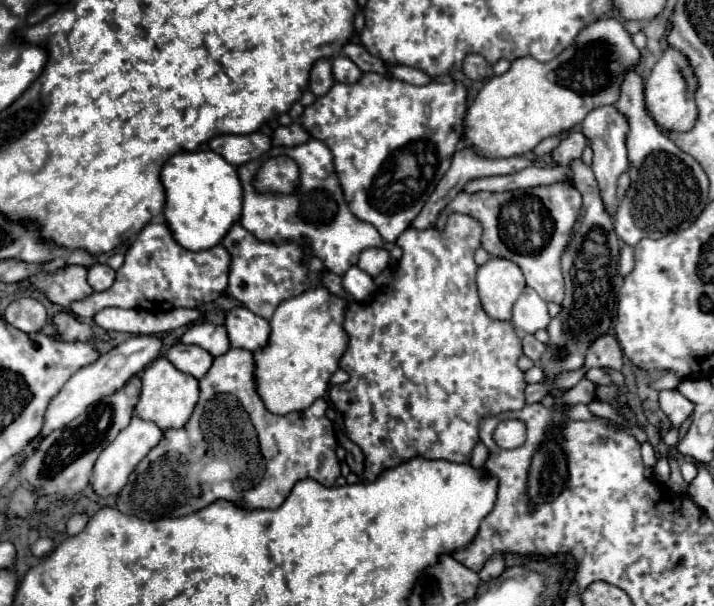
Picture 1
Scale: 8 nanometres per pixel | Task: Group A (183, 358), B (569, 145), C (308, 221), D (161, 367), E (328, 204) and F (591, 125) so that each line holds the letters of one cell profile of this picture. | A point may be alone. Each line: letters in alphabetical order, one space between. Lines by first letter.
A
B
C E
D
F

